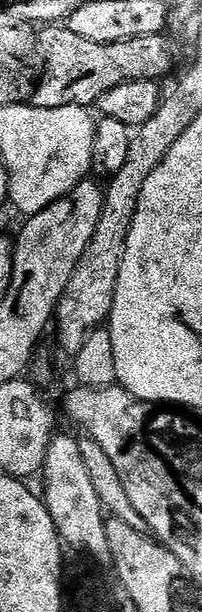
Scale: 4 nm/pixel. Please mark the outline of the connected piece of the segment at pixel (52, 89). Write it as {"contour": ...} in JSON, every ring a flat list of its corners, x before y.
{"contour":[[45,27,39,33,39,80,36,82,31,98,35,107,54,109,68,105,83,105,86,107,100,102,101,96,121,83,128,81,160,82,173,69,173,49,169,46,168,36,140,37,123,43,100,45,91,43,91,39,82,39,68,27]]}

